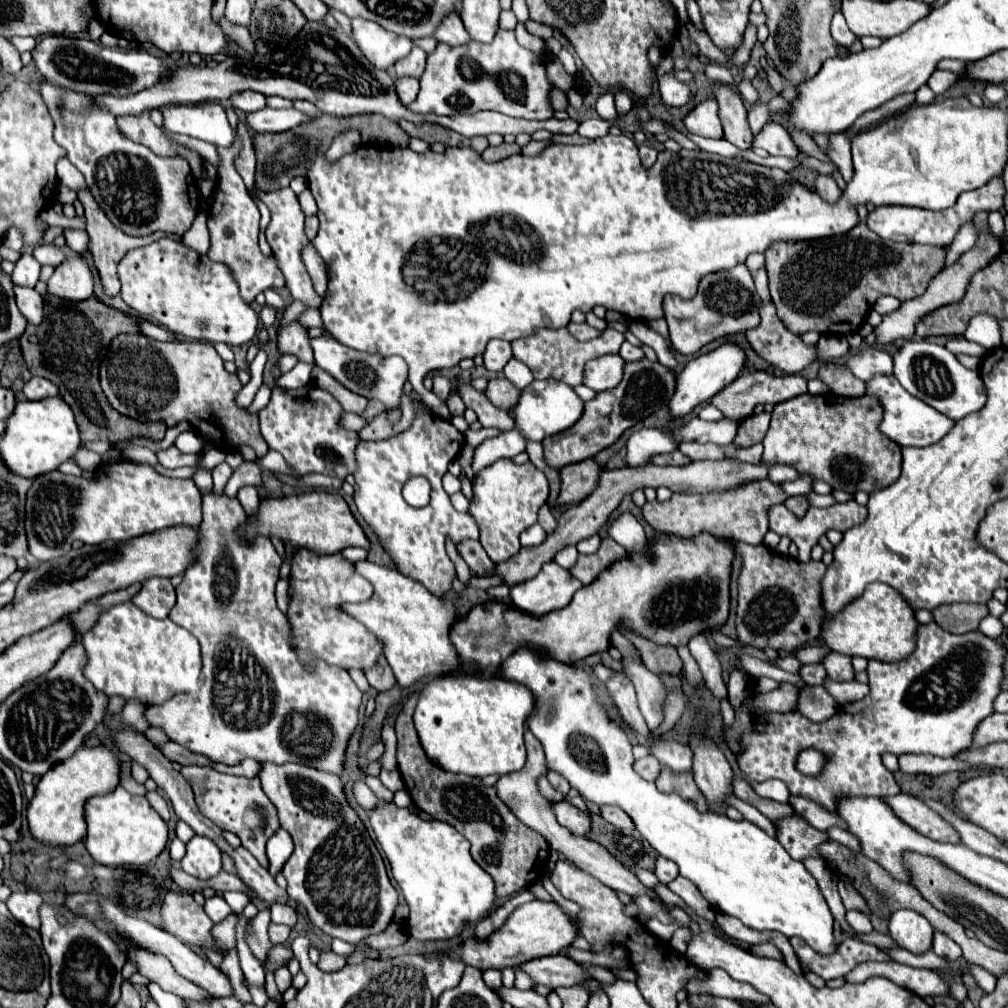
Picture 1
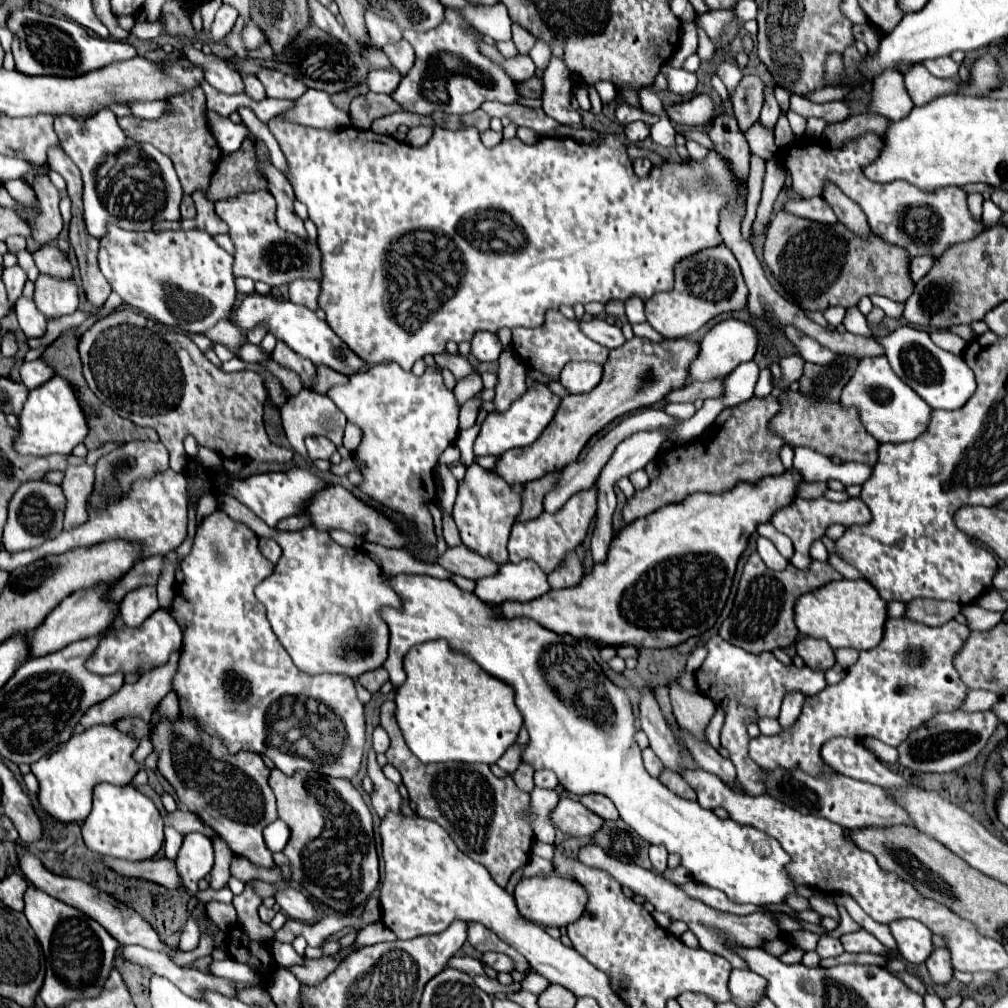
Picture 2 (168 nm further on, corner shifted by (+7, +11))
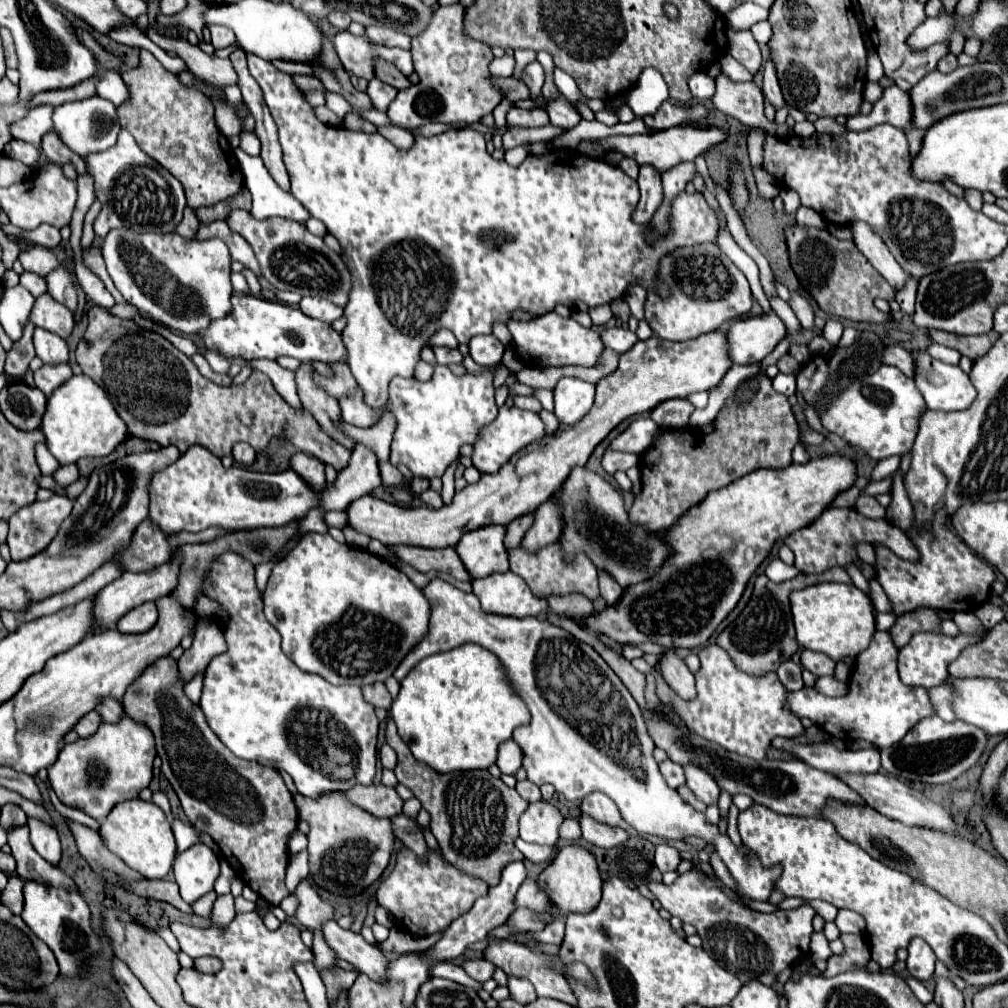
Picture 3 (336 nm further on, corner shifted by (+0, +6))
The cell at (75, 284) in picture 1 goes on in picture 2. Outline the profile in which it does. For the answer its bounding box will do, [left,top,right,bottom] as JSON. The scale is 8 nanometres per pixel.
[34,276,78,318]

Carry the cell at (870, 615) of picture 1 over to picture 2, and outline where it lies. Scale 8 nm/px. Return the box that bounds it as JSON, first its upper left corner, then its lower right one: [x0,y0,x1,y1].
[794,580,886,650]

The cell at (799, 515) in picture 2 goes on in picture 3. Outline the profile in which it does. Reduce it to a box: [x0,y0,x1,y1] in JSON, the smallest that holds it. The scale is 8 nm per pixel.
[785,507,919,573]

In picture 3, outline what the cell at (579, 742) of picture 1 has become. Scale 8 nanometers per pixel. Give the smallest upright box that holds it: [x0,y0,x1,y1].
[393,579,783,901]

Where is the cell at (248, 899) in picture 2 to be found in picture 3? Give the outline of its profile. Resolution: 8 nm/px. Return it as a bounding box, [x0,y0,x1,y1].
[121,657,297,905]

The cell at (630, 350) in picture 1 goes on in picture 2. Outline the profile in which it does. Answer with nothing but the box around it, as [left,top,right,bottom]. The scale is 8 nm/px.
[578,318,626,350]

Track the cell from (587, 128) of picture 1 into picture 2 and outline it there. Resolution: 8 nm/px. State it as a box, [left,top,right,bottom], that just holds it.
[542,58,580,124]

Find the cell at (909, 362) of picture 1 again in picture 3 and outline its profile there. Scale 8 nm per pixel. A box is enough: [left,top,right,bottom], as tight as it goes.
[913,351,977,411]

